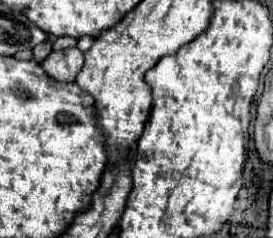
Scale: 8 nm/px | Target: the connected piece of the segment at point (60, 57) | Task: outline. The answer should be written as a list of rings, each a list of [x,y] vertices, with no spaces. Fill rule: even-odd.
[[[73,47],[73,49],[63,49],[63,51],[53,51],[49,57],[41,63],[45,73],[57,81],[75,81],[77,73],[83,67],[83,53]]]

